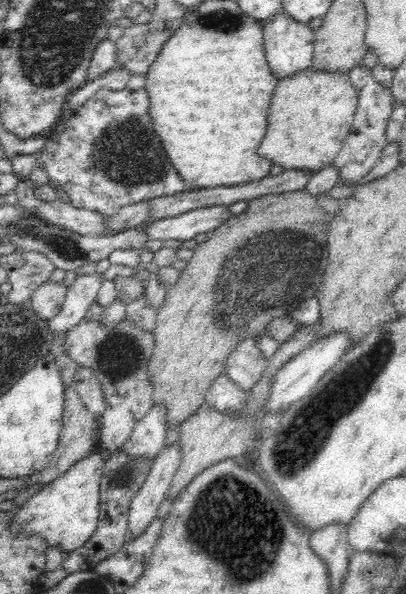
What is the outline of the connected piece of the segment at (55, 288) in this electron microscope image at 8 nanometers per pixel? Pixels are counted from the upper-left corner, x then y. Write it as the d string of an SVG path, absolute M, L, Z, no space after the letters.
M46 280L34 290L28 303L40 318L51 319L57 312L60 312L67 288L68 286L64 285L63 281Z

